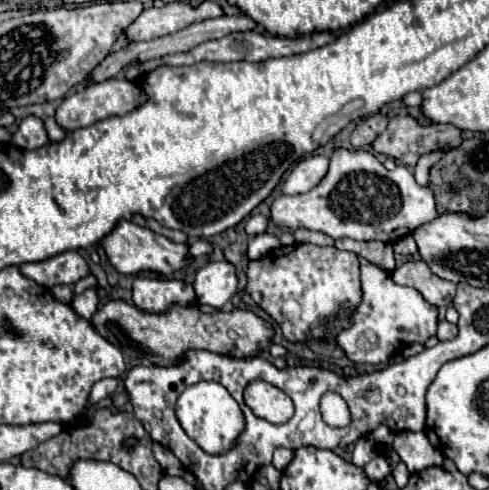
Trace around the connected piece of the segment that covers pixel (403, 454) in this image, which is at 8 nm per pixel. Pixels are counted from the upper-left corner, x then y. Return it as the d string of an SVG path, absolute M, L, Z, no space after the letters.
M397 432L393 450L407 464L411 474L423 468L443 466L443 454L427 440L425 432Z

